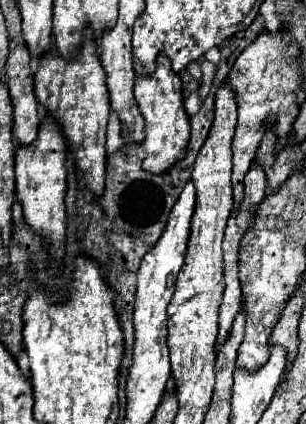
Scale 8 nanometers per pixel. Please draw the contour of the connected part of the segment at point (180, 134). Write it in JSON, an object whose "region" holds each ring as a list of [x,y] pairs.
{"region":[[[161,54],[157,58],[153,74],[135,74],[135,98],[145,118],[145,138],[141,142],[141,148],[147,152],[147,158],[143,160],[143,170],[149,170],[153,174],[165,172],[183,158],[185,146],[189,142],[189,118],[183,108],[183,82],[179,74],[171,70],[171,60],[167,56]]]}

